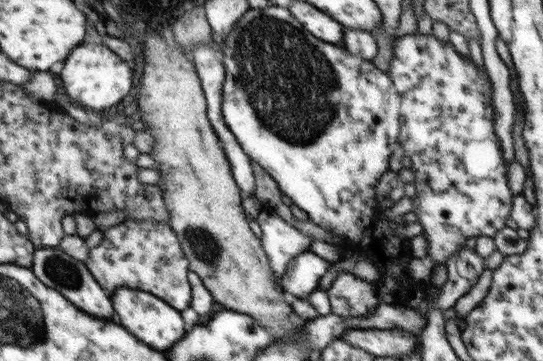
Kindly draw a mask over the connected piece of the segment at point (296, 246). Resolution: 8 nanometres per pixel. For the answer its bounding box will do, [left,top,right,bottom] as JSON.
[257,209,314,287]

